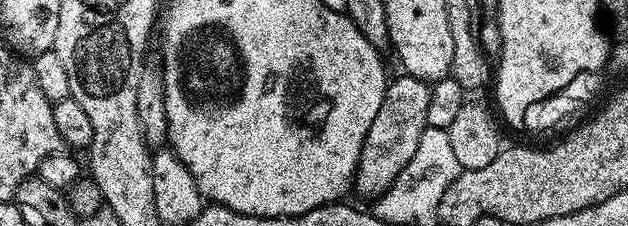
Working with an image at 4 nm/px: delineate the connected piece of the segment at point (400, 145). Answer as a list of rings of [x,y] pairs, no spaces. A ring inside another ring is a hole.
[[[401,74],[398,80],[390,79],[385,85],[383,106],[367,130],[363,150],[359,154],[355,175],[355,192],[361,196],[379,198],[395,182],[399,170],[411,162],[415,149],[419,147],[419,138],[423,138],[427,127],[427,98],[430,85],[426,81],[408,74]]]

